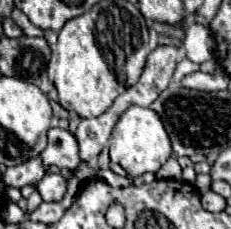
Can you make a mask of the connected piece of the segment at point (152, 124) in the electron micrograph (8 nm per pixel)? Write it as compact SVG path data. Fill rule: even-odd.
M132 106L120 116L118 124L112 130L112 142L110 142L110 160L112 162L120 164L130 176L140 176L144 172L158 172L170 156L172 156L170 138L164 130L160 116L154 110Z

